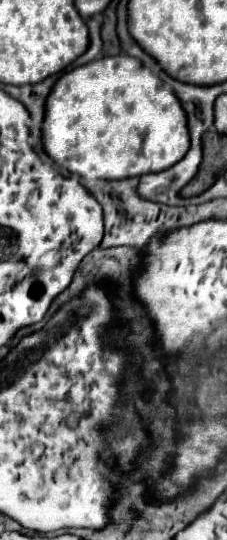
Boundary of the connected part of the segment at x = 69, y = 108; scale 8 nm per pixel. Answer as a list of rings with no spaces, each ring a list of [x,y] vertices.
[[[124,53],[64,73],[46,101],[42,129],[46,153],[84,179],[124,179],[164,171],[190,149],[188,119],[174,89]]]

